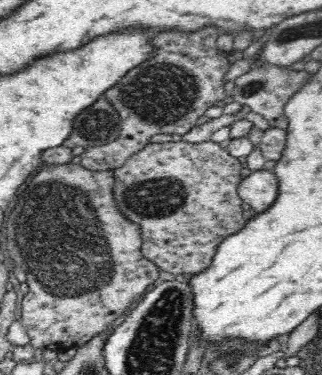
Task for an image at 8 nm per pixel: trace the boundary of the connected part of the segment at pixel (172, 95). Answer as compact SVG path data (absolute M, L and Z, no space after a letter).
M219 28L159 32L153 40L155 46L159 46L157 54L139 64L139 68L127 72L119 84L105 92L104 97L115 107L121 119L119 136L101 148L86 148L80 154L81 165L93 171L119 168L129 156L143 150L150 143L151 136L185 135L195 127L207 108L215 106L219 100L224 101L228 95L225 74L231 63L227 59L229 52L217 49L217 34Z

